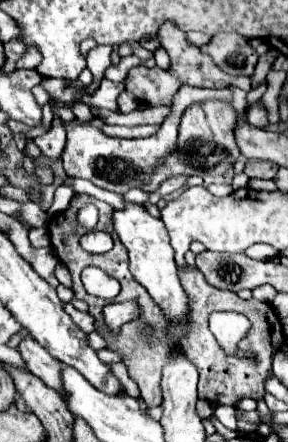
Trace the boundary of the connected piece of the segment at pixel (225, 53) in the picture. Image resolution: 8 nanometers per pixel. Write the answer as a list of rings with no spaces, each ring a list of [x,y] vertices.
[[[218,34],[210,44],[202,46],[202,54],[210,54],[216,66],[228,74],[252,76],[258,62],[258,54],[248,46],[246,36],[240,34]]]

